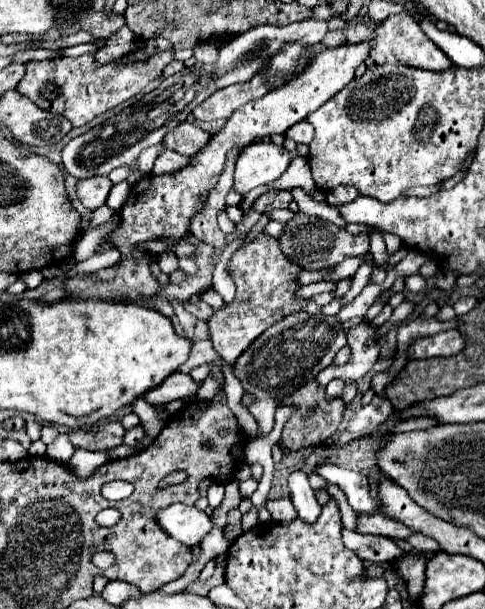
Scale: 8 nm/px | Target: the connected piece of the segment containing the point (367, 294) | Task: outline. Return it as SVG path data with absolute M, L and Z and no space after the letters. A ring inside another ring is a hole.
M367 285L367 287L355 297L355 301L353 301L351 305L343 307L341 313L337 313L337 321L345 323L345 321L349 321L349 319L353 319L353 317L363 317L363 315L369 311L369 307L375 303L375 299L379 297L381 291L383 291L383 289L381 289L379 285Z

